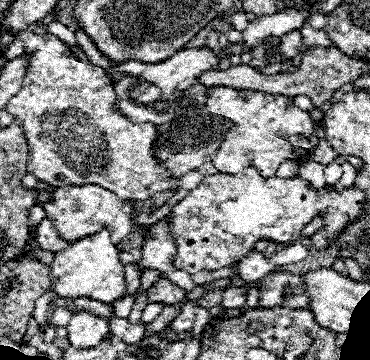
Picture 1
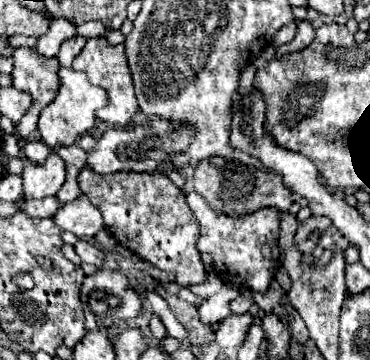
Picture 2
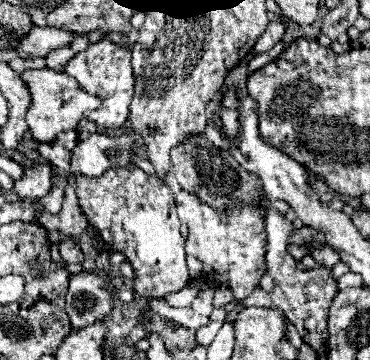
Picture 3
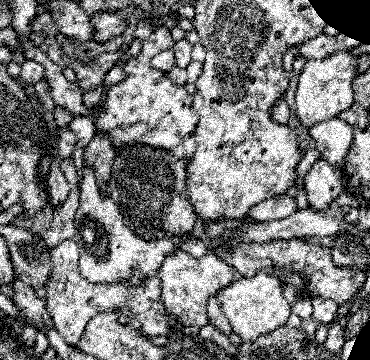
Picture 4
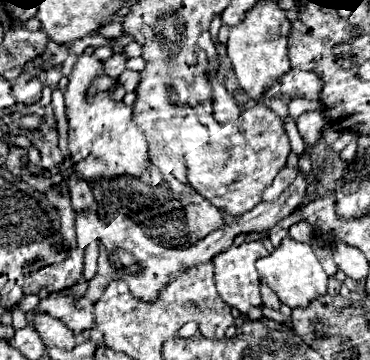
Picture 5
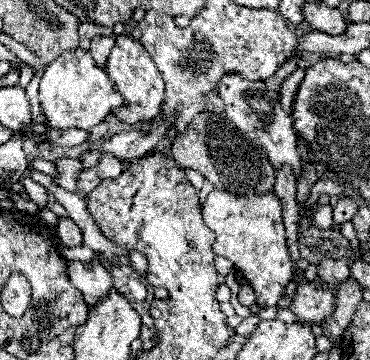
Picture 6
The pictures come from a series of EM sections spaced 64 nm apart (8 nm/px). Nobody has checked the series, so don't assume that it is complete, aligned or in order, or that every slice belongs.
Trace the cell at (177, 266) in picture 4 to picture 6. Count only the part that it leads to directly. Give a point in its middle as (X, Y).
(136, 75)

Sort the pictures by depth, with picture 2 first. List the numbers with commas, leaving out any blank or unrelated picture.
2, 3, 1, 6, 5, 4

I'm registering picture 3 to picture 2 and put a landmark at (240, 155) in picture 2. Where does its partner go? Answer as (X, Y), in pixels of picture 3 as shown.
(219, 148)

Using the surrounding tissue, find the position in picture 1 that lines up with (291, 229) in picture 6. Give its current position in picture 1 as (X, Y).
(243, 80)

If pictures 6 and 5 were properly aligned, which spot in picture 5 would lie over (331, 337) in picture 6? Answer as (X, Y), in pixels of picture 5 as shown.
(23, 29)

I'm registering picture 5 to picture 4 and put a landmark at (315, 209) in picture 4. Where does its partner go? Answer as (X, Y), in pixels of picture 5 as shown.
(315, 154)

